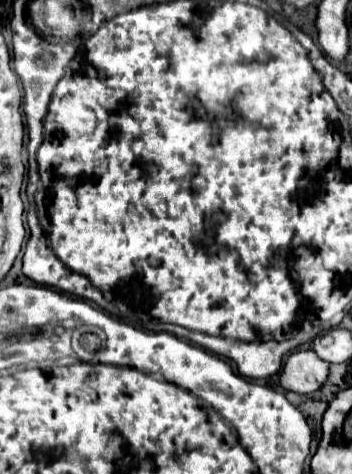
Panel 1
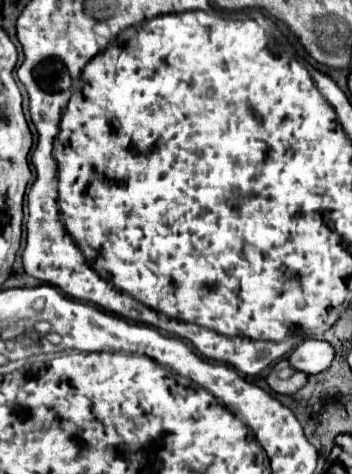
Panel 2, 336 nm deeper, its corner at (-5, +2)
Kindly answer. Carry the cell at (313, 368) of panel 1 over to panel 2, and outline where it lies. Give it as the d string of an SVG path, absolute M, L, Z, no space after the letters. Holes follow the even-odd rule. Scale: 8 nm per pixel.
M282 359L282 361L276 363L276 367L272 367L266 381L268 381L272 391L282 393L282 395L294 395L298 389L302 389L306 385L308 375L298 373L298 369L290 369L288 359Z

